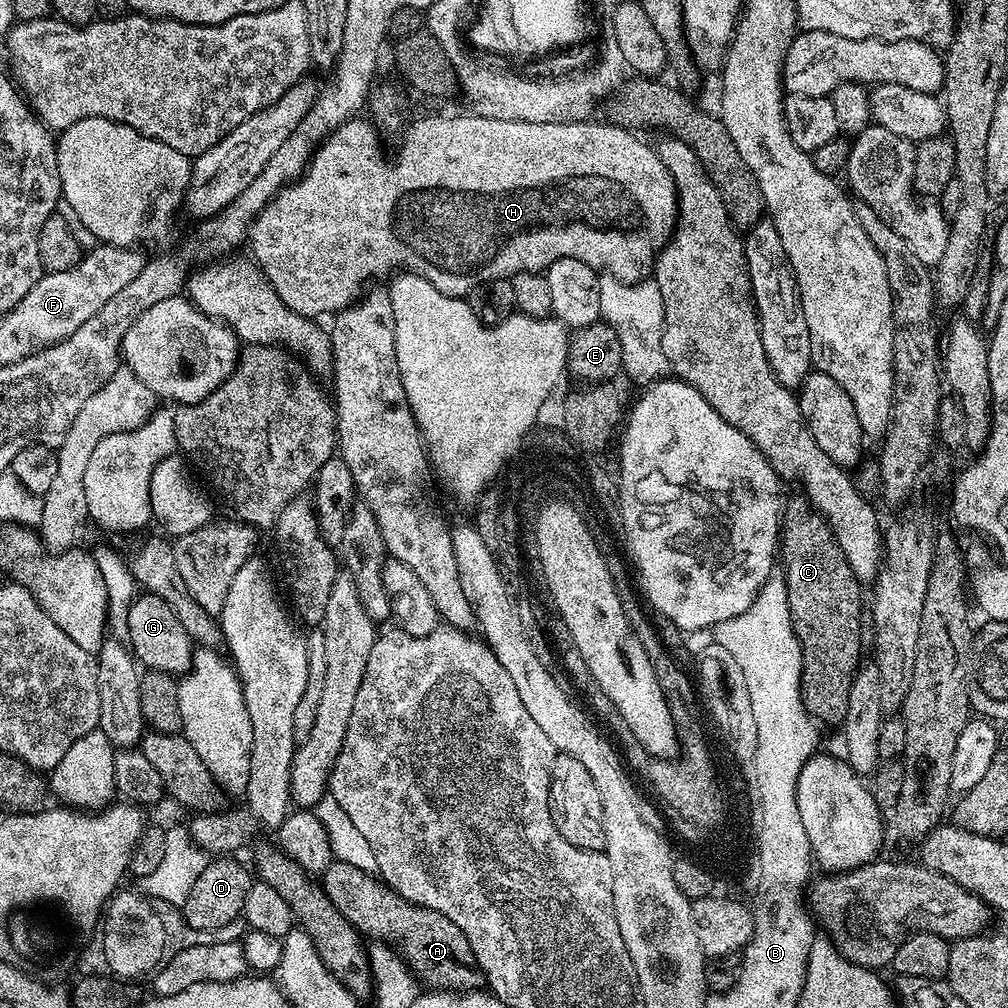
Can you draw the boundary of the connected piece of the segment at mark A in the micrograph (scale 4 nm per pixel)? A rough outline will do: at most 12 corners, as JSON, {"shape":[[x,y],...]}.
{"shape":[[333,859],[326,898],[395,948],[421,985],[485,983],[450,918]]}

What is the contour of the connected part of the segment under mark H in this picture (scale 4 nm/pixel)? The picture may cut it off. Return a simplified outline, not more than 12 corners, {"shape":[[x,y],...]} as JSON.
{"shape":[[616,122],[338,126],[252,223],[294,314],[442,294],[676,231]]}

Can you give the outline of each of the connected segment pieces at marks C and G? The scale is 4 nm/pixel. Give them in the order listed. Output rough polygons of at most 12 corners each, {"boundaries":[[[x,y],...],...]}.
{"boundaries":[[[807,496],[778,560],[800,697],[843,725],[860,661],[861,580]],[[153,592],[130,608],[126,642],[145,669],[180,678],[192,636]]]}

